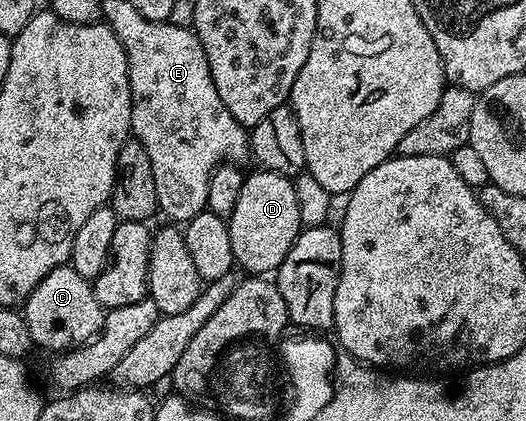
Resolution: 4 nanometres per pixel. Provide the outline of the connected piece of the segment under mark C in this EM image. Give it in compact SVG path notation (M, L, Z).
M69 266L52 270L52 274L32 290L24 305L24 315L35 345L39 349L47 348L50 354L69 352L77 345L90 343L102 331L106 320L106 312L100 302L96 302L93 283L80 278Z

